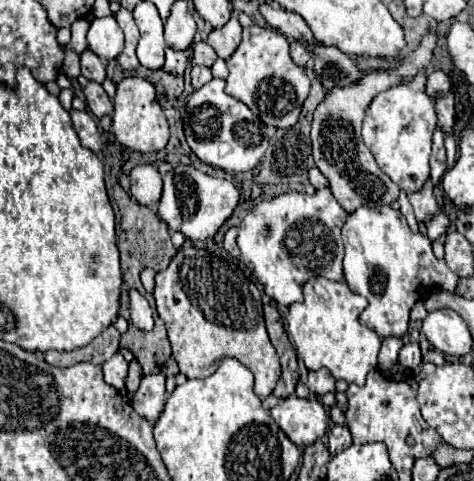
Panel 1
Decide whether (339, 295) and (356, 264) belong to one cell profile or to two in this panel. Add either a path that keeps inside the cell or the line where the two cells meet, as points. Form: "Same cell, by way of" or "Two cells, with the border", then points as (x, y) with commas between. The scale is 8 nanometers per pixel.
Two cells, with the border (344, 280), (353, 293), (362, 295), (368, 301), (367, 308), (359, 317), (361, 325), (373, 329), (382, 338)

